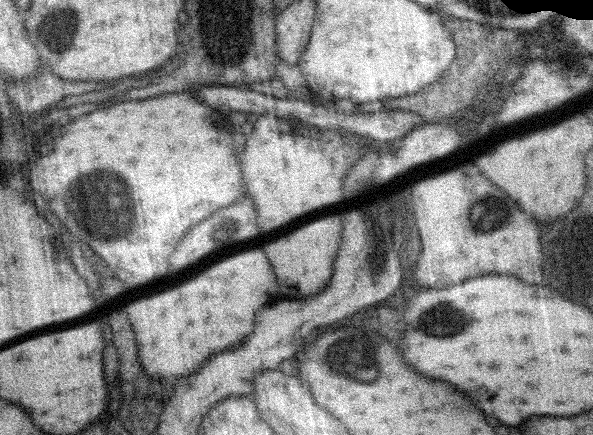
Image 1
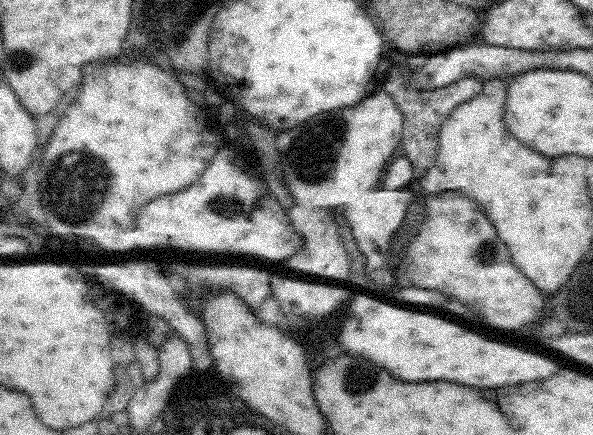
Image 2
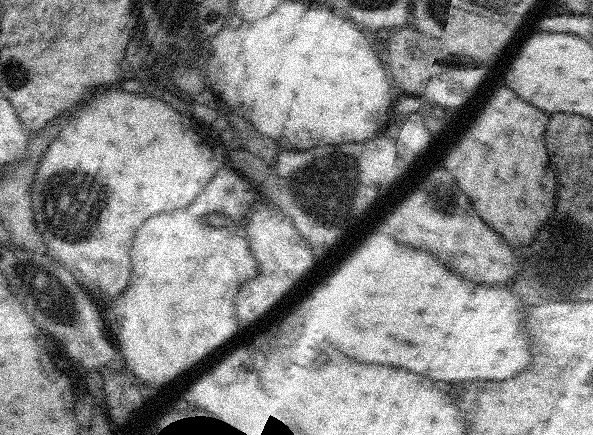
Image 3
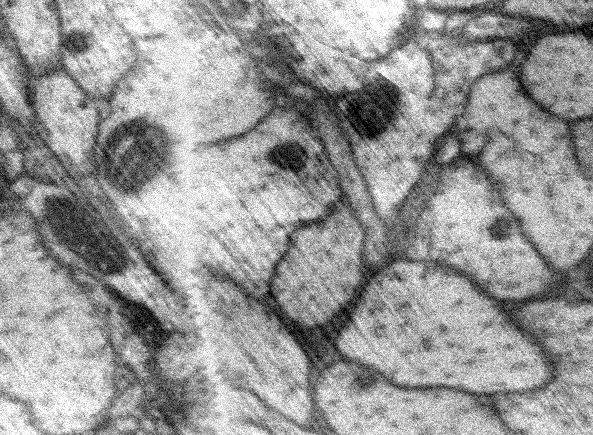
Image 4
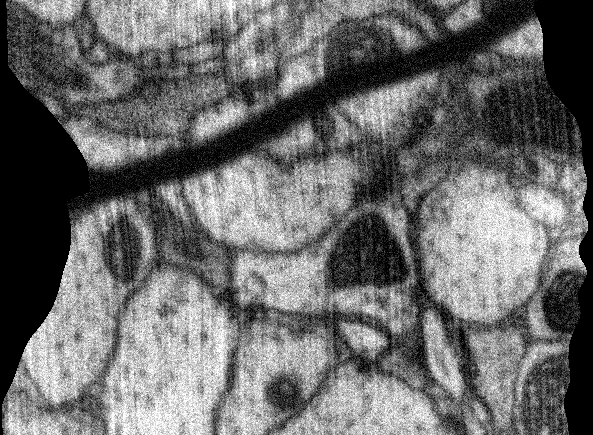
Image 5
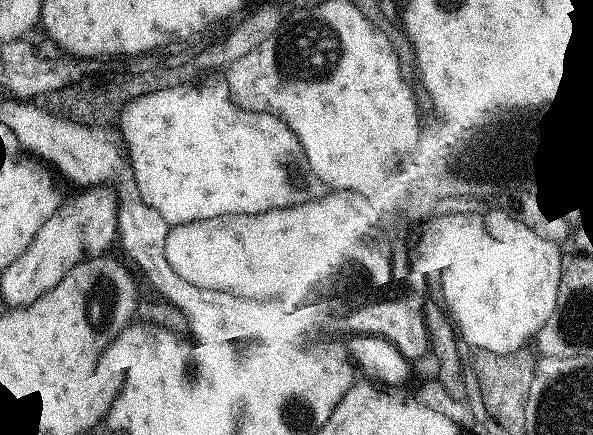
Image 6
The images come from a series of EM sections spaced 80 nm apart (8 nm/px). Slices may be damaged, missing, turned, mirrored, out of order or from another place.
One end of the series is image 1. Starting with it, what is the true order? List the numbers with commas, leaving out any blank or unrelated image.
1, 6, 5, 3, 2, 4

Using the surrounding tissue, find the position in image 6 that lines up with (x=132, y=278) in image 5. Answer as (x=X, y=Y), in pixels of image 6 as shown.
(x=101, y=325)

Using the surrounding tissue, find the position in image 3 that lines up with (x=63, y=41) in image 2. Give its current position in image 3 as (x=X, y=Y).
(x=60, y=64)

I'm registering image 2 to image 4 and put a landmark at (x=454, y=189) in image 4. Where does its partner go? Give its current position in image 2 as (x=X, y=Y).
(x=439, y=217)

